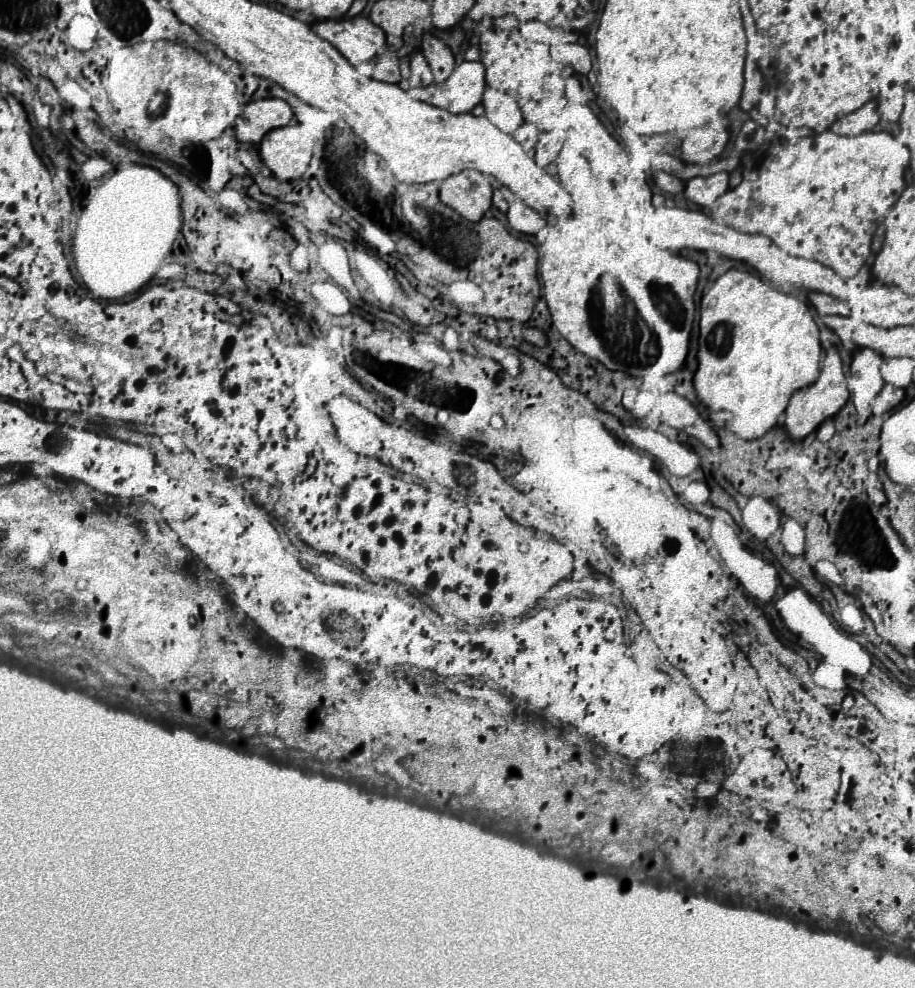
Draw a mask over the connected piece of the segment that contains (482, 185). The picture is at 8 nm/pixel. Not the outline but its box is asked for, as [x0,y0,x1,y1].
[439,170,493,222]

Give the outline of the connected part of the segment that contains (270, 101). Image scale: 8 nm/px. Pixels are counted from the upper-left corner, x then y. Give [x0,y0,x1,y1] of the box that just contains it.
[235,98,293,144]

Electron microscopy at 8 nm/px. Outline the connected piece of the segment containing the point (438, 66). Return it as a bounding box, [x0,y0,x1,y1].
[421,32,455,82]

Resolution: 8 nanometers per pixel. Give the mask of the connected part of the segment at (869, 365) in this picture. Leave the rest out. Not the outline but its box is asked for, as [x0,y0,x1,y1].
[849,348,885,414]

